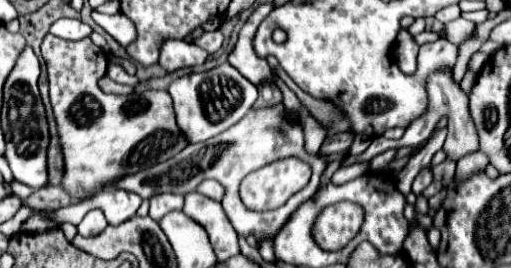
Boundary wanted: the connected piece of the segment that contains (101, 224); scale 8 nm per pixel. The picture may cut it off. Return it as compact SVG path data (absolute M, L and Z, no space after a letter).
M93 209L85 215L85 219L77 225L79 229L79 235L83 237L89 237L89 235L99 235L103 229L107 227L107 221L103 217L103 213L99 209Z

